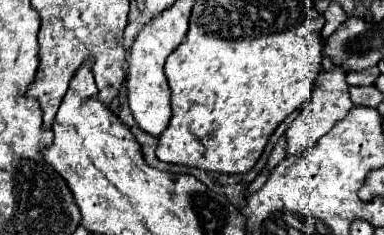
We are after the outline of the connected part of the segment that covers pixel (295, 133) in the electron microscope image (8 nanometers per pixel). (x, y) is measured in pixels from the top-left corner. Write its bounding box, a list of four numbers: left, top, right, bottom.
[285,68,353,158]

